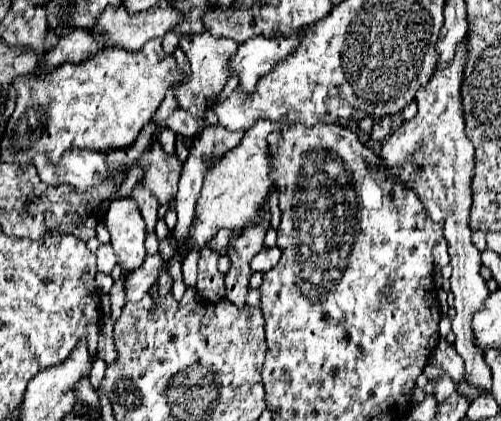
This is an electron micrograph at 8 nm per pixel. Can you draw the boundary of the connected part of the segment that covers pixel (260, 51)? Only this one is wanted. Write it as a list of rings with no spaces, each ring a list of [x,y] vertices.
[[[297,33],[295,37],[279,37],[279,41],[269,41],[265,37],[253,37],[251,41],[245,41],[243,45],[239,45],[237,53],[229,61],[229,71],[239,77],[239,87],[243,89],[243,93],[251,95],[255,91],[257,81],[263,75],[267,75],[277,61],[281,61],[283,57],[287,57],[287,53],[291,53],[291,49],[295,49],[295,45],[299,45],[299,37],[301,35],[303,33]]]

